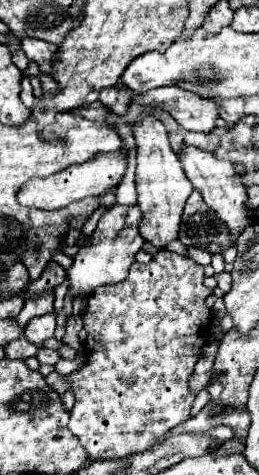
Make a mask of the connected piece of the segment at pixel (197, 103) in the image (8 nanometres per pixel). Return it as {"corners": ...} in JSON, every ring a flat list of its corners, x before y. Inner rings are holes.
{"corners":[[163,86,163,88,155,88,155,90,149,90,149,92,143,92,143,94,137,94,131,102,129,102,129,108,127,108,127,114,121,116,123,122,133,128,133,124,139,124,147,114,145,110,151,110,151,108,159,108,159,110,167,110,175,122,183,128,183,130,189,130,189,132,211,132,215,128,215,122,219,118,219,106,213,102,213,100,207,100,207,98,201,98,197,94,191,94,187,90,181,90,181,88,171,88,171,86]]}

